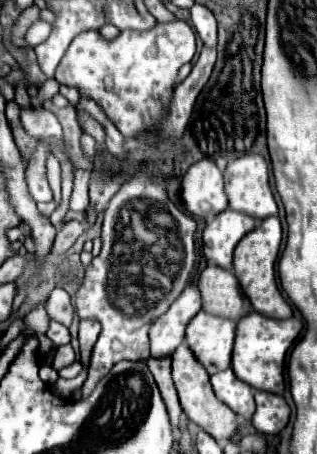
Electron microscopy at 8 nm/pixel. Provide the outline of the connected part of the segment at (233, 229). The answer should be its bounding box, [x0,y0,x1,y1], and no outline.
[203,209,255,269]

